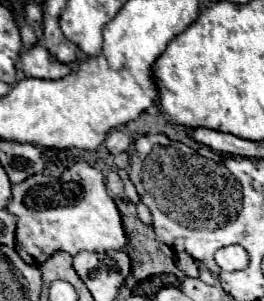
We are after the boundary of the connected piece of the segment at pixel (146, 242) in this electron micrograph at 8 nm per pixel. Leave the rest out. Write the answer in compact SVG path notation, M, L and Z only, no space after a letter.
M116 199L124 219L124 231L128 235L126 253L132 259L132 275L136 279L144 279L150 275L174 273L176 277L184 277L184 273L176 267L174 251L160 243L150 225L144 225L136 215L136 205L130 201Z

